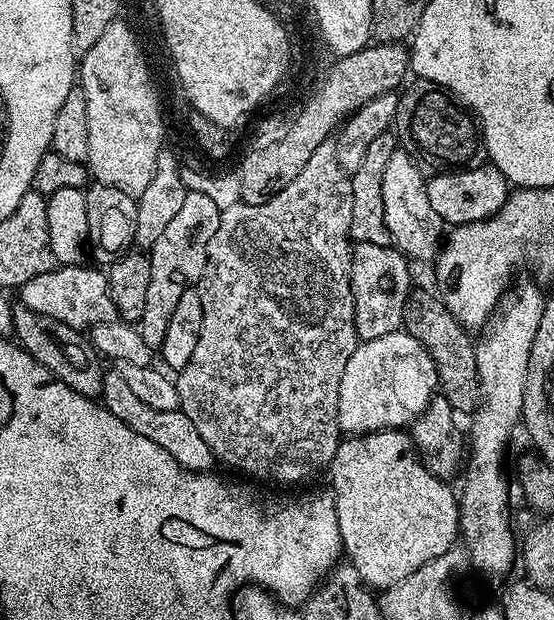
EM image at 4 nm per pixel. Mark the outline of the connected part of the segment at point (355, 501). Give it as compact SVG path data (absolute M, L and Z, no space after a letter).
M384 428L381 432L365 432L340 439L337 454L329 469L329 490L335 496L337 526L343 552L357 574L372 590L392 588L401 578L409 578L413 570L421 570L425 562L441 558L460 539L459 501L448 481L433 475L426 466L406 431Z

